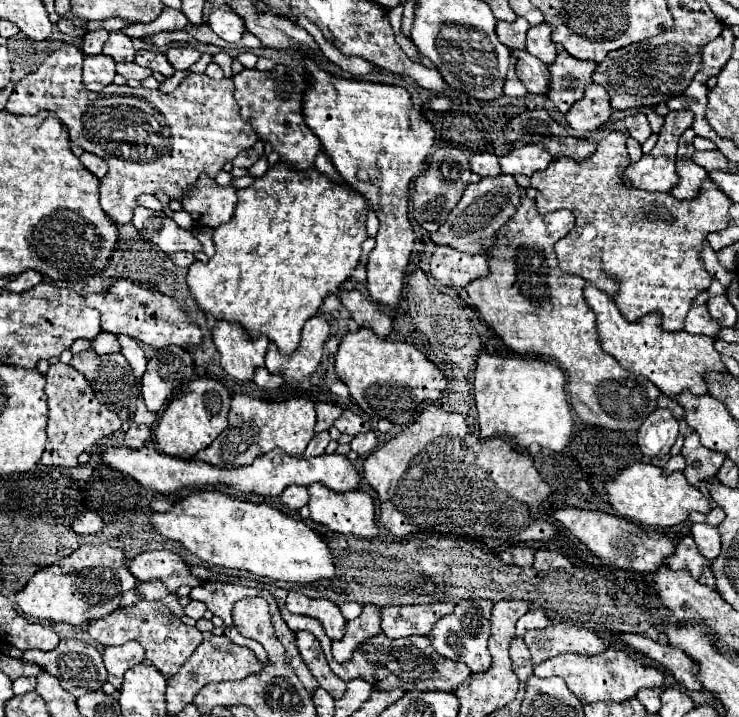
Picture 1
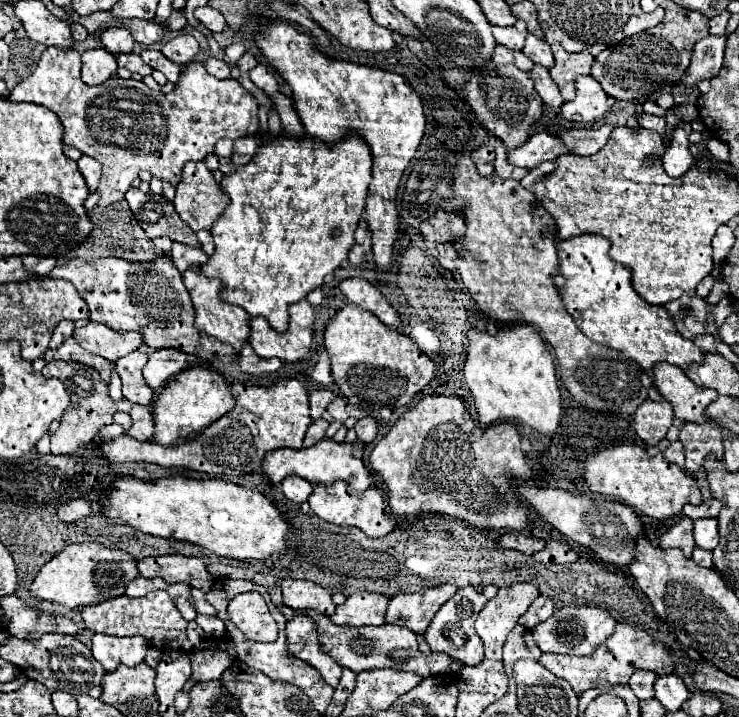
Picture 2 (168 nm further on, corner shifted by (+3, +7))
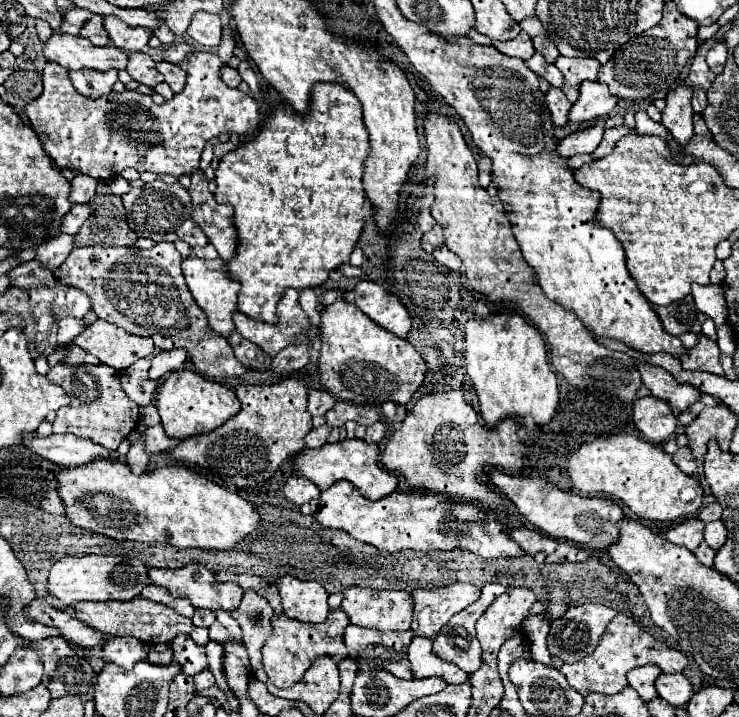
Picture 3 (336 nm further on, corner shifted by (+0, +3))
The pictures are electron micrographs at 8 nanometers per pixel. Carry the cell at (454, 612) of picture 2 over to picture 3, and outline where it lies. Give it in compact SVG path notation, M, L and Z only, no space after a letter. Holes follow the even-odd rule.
M489 583L481 589L479 601L455 613L433 641L433 653L445 661L459 665L463 671L473 673L481 665L481 645L475 635L475 623L481 613L505 591L499 583Z

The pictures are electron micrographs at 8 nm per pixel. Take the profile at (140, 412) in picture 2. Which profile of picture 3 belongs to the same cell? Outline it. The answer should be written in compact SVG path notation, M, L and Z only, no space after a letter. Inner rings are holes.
M153 425L147 427L143 433L143 445L147 453L159 453L159 451L169 451L171 447L175 447L179 443L179 439L171 439L165 435L161 425Z

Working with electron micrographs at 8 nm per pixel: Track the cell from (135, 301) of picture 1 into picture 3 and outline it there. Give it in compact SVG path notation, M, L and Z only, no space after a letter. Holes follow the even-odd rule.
M157 243L153 249L101 247L101 245L75 247L69 253L67 261L59 269L53 269L53 271L43 269L35 261L21 263L19 275L15 275L13 269L9 271L9 283L15 287L21 287L21 289L33 289L33 287L41 287L41 285L53 287L55 283L77 287L91 297L91 309L97 313L99 319L109 321L109 323L125 329L127 333L133 333L139 337L151 337L155 341L157 349L163 349L163 351L171 351L177 347L187 349L197 371L207 377L237 377L247 371L245 365L237 363L229 341L225 337L217 337L215 333L211 333L211 329L207 325L207 315L203 315L203 311L195 305L195 301L191 301L191 293L189 293L189 289L183 281L183 273L181 273L181 255L173 243Z

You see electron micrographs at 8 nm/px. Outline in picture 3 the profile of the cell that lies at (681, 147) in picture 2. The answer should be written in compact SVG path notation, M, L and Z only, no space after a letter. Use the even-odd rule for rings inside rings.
M679 85L673 89L667 97L667 107L663 109L661 123L671 131L671 135L681 143L687 145L687 141L693 137L693 109L691 109L691 89L685 85Z

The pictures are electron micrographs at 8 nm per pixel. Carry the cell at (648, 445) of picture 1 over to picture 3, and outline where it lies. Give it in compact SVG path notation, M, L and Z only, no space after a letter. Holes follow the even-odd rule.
M643 397L635 401L633 421L645 441L661 445L669 441L677 427L677 415L671 411L669 403L657 397Z

